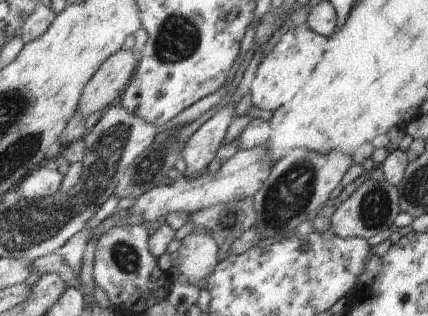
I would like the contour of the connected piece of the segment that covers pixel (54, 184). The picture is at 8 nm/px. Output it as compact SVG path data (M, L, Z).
M41 167L24 178L16 190L22 199L44 199L61 191L64 178L60 171Z

